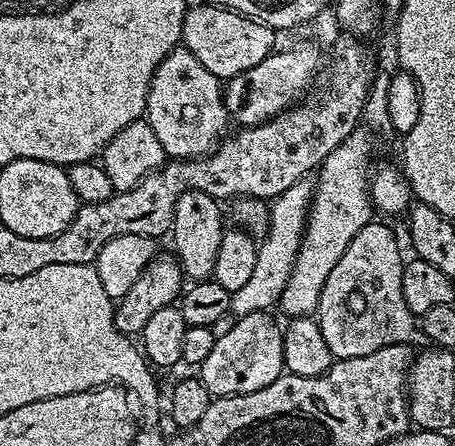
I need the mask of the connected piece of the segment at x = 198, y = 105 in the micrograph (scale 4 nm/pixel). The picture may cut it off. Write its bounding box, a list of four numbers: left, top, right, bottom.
[144,46,228,161]

